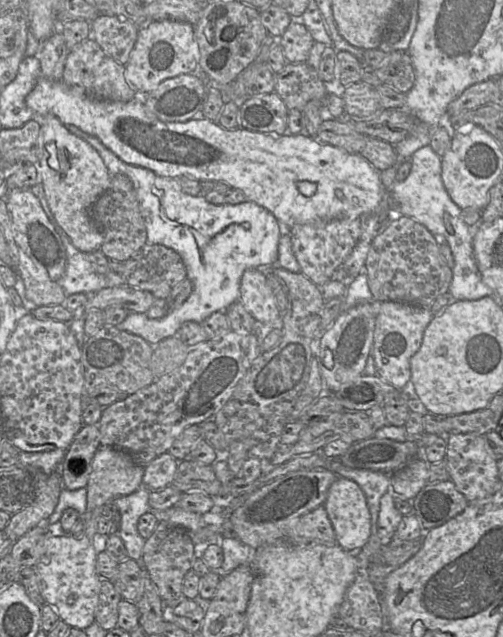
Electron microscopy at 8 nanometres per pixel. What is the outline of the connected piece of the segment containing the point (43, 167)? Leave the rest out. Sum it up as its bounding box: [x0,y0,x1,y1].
[36,115,111,253]

